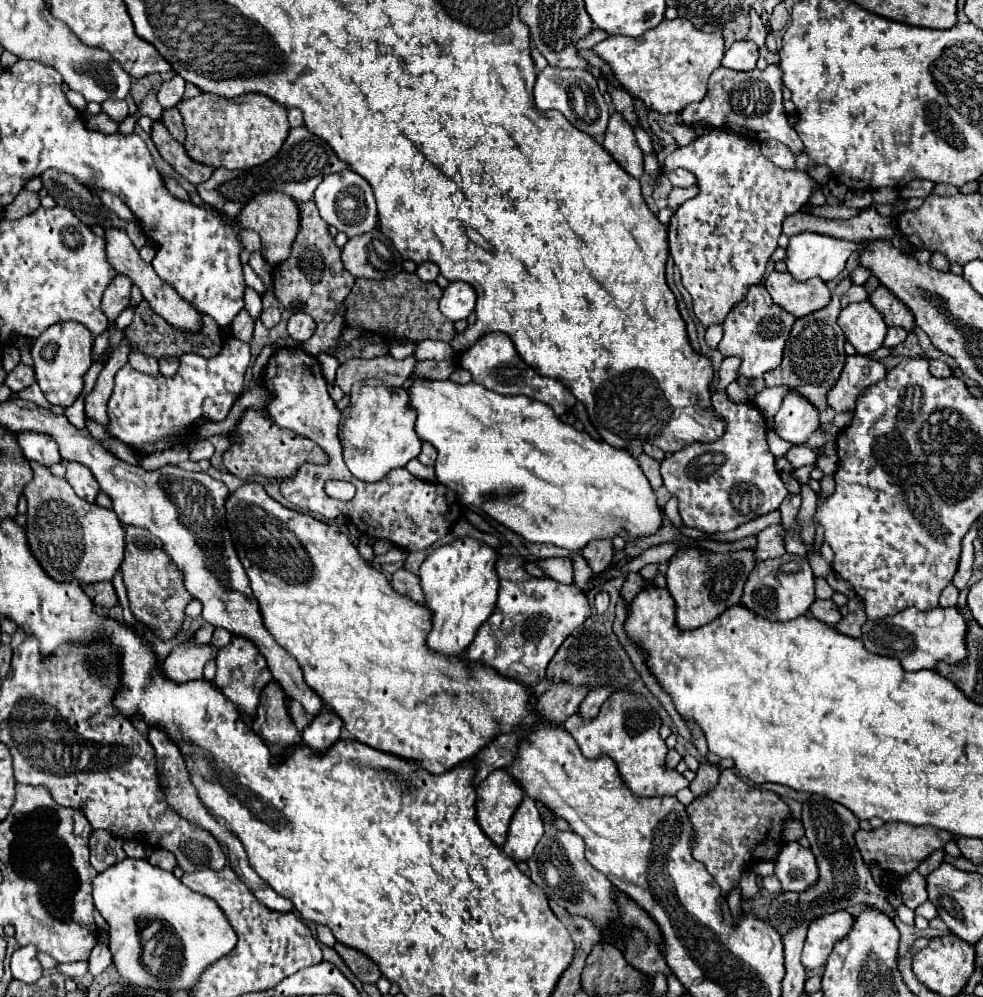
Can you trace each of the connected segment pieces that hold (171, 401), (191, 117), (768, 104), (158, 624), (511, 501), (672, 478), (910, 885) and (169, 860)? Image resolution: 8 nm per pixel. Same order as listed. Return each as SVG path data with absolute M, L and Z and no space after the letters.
M231 337L223 343L221 353L205 359L195 353L181 357L181 365L173 377L145 375L131 365L123 365L115 375L115 387L107 403L107 433L139 451L147 443L157 443L171 435L185 438L193 434L197 421L223 421L245 387L245 375L251 365L251 349L247 343Z
M199 93L193 99L187 99L183 103L177 105L181 115L183 115L183 123L185 123L185 131L187 131L187 139L185 139L185 151L187 155L203 165L209 167L225 167L225 169L253 169L265 161L269 161L283 145L283 141L287 139L289 133L289 123L287 123L287 109L277 105L275 101L271 101L265 95L255 95L255 93L247 93L235 99L223 99L219 95L213 93Z
M769 65L765 71L731 71L725 67L719 67L709 77L709 89L703 101L691 103L683 109L683 123L695 125L695 121L705 121L711 127L717 129L729 129L733 133L739 133L741 137L753 139L753 141L767 141L777 139L785 143L795 155L803 151L803 143L793 127L787 123L787 115L783 109L783 97L781 97L781 69L779 65Z
M125 527L125 559L121 563L121 571L135 619L149 627L159 639L175 639L183 627L183 609L191 597L183 589L183 575L177 565L163 551L163 543L143 527Z
M449 379L447 381L415 381L415 385L409 389L409 397L411 397L411 407L417 411L415 431L417 431L419 439L429 441L435 449L439 449L437 461L435 461L437 481L441 485L449 487L451 491L455 491L463 505L489 515L497 523L519 533L523 539L527 539L531 543L553 543L553 545L569 549L569 551L581 551L589 541L595 541L595 539L613 539L613 537L621 535L625 541L629 541L629 537L639 539L639 537L649 537L649 535L659 531L661 507L659 507L655 491L651 489L647 477L643 475L637 459L625 449L615 449L615 447L607 445L605 441L593 439L587 431L577 431L575 427L563 423L559 417L555 417L555 413L549 405L539 403L535 399L529 399L525 395L499 395L491 389L485 389L483 385L477 385L477 383L457 385Z
M717 391L711 397L715 411L725 419L727 431L721 439L713 443L695 443L689 445L661 461L661 477L665 487L671 495L679 499L679 513L683 517L683 523L687 527L705 531L705 533L717 533L717 531L733 531L743 523L749 523L751 519L757 519L759 515L765 515L769 511L779 509L783 499L789 495L779 471L775 467L775 457L769 451L765 433L767 425L753 401L747 403L733 403L725 391Z
M917 871L909 873L907 877L903 877L901 885L899 885L901 895L903 895L903 903L907 907L915 909L919 903L927 901L927 889L925 889L925 885L927 885L925 879Z
M165 849L153 851L153 855L149 857L149 861L151 861L155 867L161 867L161 869L165 869L165 871L173 871L175 865L177 865L175 855L169 853L169 851L165 851Z

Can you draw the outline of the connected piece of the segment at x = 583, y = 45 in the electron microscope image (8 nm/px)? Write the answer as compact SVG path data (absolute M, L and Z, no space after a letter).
M593 29L591 33L587 33L583 39L577 41L577 47L579 49L591 49L593 45L597 45L599 41L603 41L607 37L607 33L603 33L601 29Z

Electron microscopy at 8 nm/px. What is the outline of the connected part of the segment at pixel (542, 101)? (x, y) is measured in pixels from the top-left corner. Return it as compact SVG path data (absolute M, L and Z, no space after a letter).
M545 67L543 71L539 71L535 81L535 105L539 111L549 111L549 109L561 111L577 129L589 133L597 141L601 141L605 135L607 121L609 121L607 103L603 101L603 95L599 93L597 81L591 77L591 73L583 69Z

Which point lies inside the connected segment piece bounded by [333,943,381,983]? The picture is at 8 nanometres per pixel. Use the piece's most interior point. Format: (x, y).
(362, 969)

